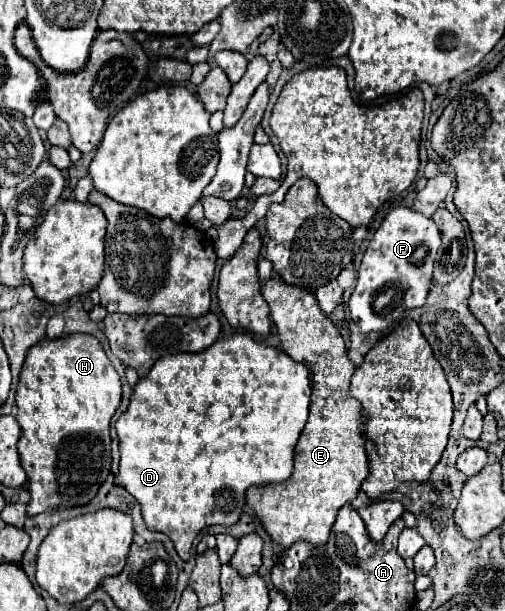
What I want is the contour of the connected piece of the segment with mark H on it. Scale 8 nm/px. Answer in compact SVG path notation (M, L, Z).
M70 334L64 338L44 338L36 348L28 350L20 382L16 388L16 420L22 428L18 440L18 454L22 468L28 476L30 502L26 506L28 516L36 516L48 510L64 510L88 504L100 484L110 474L110 420L120 406L122 386L120 378L108 360L102 344L94 336Z

